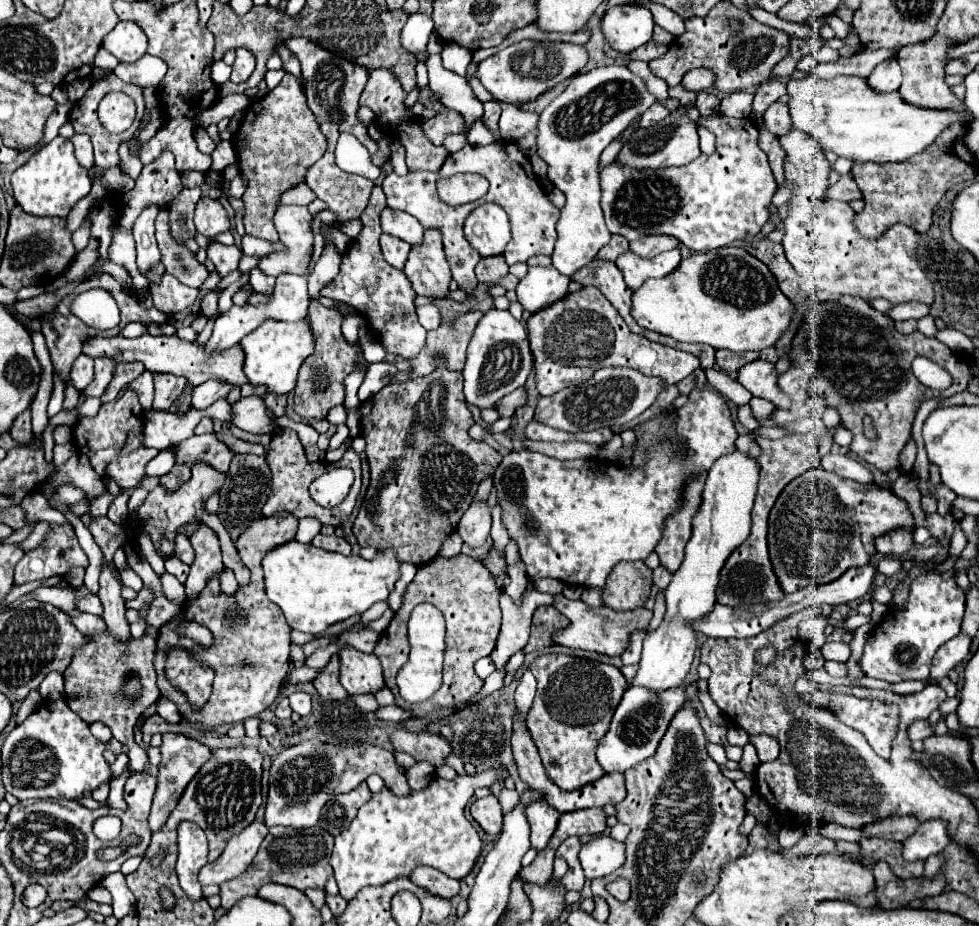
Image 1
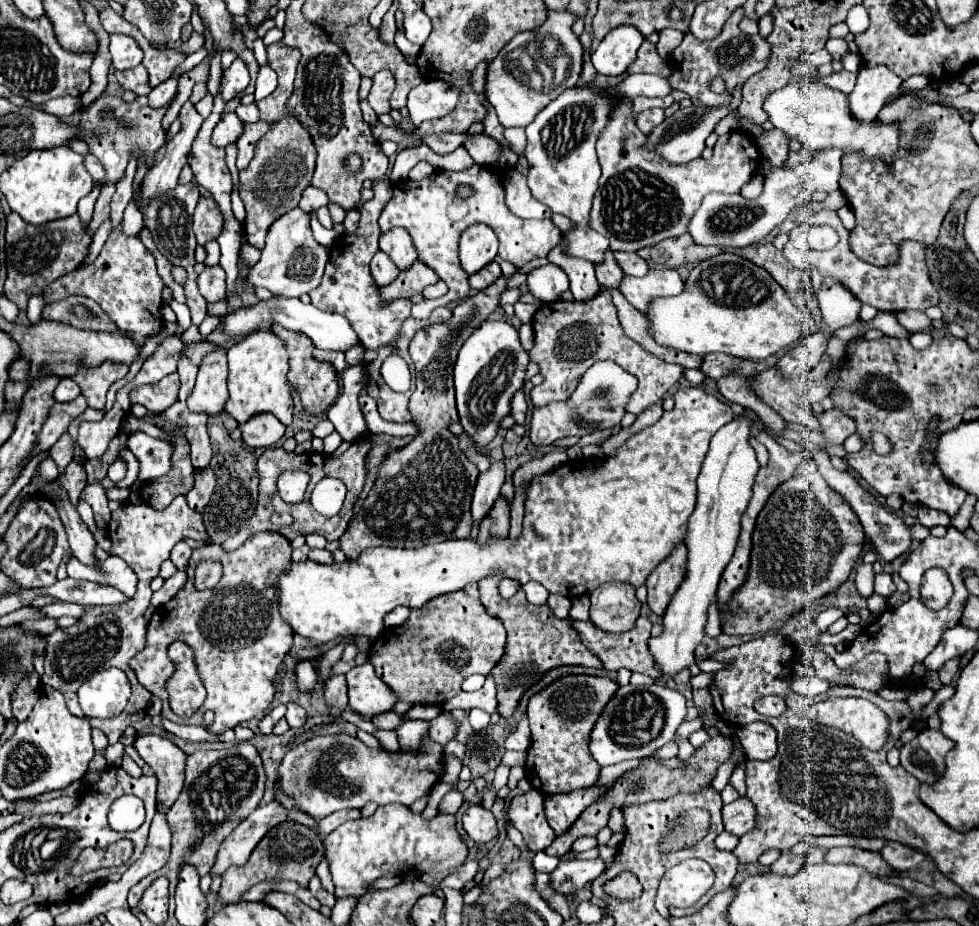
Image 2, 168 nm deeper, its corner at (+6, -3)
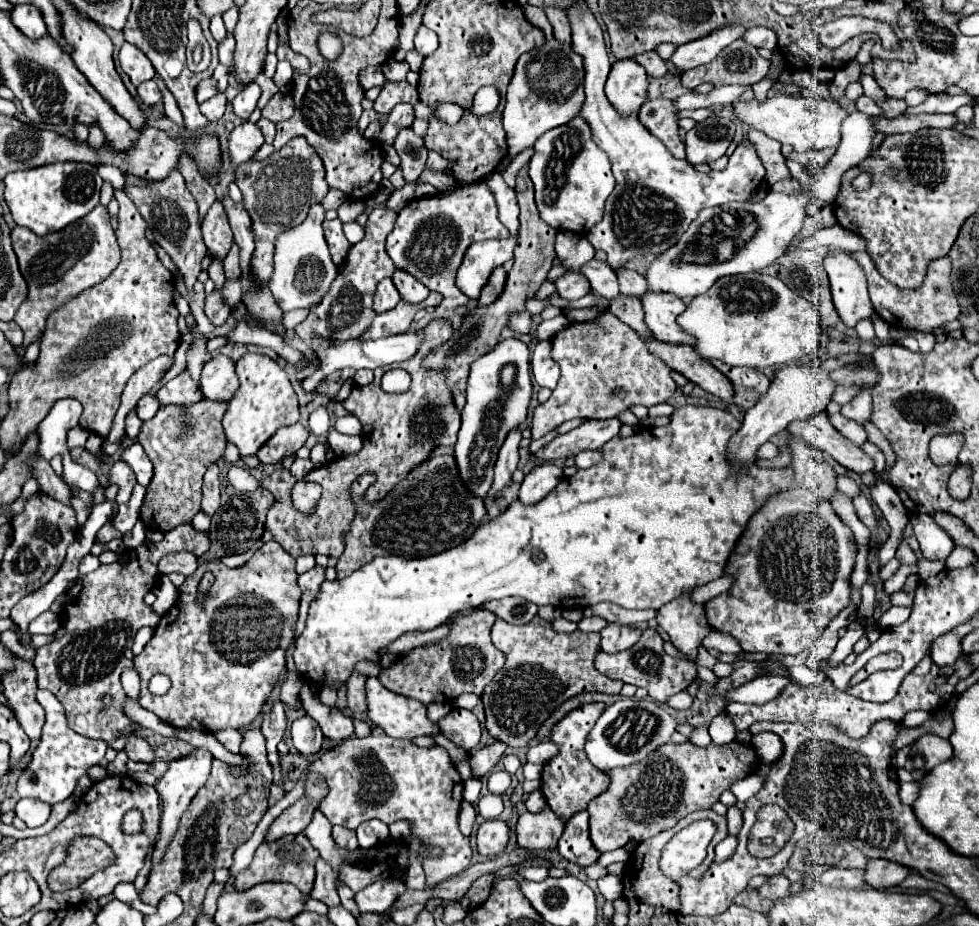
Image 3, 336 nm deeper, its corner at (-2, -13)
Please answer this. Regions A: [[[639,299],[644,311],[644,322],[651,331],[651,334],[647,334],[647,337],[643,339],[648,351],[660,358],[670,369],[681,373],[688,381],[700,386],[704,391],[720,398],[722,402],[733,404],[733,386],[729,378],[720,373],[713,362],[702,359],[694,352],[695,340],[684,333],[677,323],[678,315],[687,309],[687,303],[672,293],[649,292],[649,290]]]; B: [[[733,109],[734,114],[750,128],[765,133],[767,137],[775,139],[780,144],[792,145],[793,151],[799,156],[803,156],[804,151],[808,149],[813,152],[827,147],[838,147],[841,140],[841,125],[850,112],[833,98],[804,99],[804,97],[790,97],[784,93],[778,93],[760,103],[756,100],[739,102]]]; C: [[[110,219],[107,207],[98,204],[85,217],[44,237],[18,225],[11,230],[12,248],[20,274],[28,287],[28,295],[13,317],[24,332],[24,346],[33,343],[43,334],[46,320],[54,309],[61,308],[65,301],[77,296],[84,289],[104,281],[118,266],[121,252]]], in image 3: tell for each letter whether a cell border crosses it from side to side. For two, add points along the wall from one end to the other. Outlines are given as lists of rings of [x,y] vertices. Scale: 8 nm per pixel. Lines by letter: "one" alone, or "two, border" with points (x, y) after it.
A: two, border (651, 334), (666, 343), (685, 343), (692, 346)
B: one
C: one

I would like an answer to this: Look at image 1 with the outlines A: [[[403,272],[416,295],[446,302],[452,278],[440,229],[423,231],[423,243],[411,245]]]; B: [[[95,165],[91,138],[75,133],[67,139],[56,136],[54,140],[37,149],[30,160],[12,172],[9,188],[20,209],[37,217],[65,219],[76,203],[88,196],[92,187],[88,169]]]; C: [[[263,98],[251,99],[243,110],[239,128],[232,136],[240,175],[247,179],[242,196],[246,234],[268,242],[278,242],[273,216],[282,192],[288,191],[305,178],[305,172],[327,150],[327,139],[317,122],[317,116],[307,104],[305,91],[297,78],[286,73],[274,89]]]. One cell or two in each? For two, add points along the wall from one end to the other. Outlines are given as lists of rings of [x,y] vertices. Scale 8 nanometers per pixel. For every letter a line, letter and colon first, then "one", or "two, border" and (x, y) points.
A: one
B: two, border (69, 138), (75, 159), (87, 169)
C: one

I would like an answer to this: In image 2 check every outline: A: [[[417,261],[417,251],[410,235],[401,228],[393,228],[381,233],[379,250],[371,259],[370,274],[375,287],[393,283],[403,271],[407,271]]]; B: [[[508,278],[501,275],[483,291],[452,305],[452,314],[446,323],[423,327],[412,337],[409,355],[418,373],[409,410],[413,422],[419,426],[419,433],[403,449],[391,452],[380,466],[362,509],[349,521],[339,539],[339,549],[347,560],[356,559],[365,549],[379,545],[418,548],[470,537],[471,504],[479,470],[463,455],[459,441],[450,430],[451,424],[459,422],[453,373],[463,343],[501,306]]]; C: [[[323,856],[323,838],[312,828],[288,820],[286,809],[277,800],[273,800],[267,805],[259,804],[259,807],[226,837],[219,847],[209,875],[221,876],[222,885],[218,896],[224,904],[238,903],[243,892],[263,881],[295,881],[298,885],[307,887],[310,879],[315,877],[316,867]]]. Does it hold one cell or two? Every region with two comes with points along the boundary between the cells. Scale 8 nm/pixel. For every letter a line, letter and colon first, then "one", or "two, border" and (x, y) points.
A: two, border (379, 250), (390, 260), (401, 271)
B: one
C: two, border (287, 820), (279, 822), (255, 845), (243, 865), (232, 865), (220, 875)

